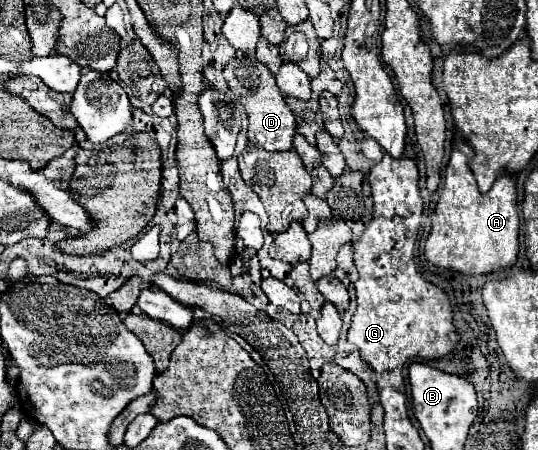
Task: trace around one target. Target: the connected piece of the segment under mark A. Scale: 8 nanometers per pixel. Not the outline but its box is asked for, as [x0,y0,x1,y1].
[424,139,520,275]

